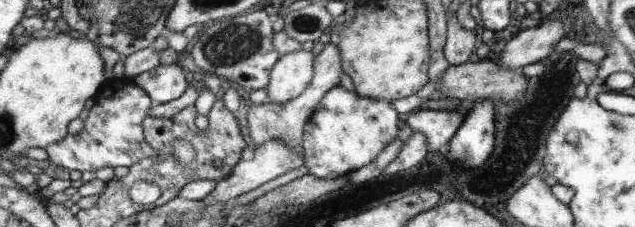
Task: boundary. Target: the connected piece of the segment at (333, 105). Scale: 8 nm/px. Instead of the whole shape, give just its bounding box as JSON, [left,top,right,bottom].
[302,87,401,179]

